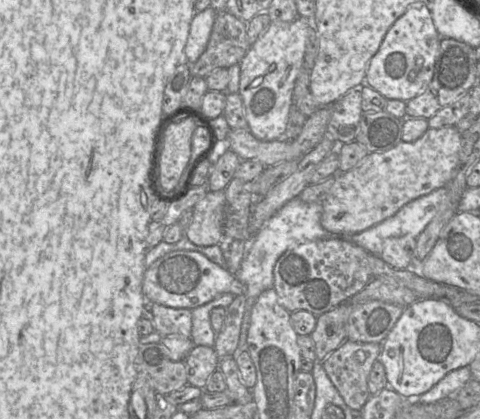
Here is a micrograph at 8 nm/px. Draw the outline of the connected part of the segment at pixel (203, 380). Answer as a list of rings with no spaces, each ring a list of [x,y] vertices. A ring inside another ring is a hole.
[[[198,345],[184,361],[188,368],[188,384],[204,389],[211,374],[219,368],[220,358],[213,347]]]

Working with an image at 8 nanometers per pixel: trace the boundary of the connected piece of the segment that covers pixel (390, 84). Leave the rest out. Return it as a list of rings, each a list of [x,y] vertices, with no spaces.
[[[424,2],[410,4],[406,12],[389,28],[378,51],[368,62],[365,83],[388,100],[407,102],[413,99],[425,90],[433,78],[441,39],[427,5]]]

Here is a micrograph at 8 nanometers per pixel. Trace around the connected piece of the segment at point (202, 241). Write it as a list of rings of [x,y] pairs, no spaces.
[[[209,191],[193,207],[193,220],[185,232],[187,238],[198,246],[218,245],[223,234],[225,216],[225,191]]]

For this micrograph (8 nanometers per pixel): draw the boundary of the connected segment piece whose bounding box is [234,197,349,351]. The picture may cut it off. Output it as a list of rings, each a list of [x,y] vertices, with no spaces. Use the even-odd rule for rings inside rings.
[[[295,197],[279,209],[256,234],[246,241],[243,259],[238,271],[234,274],[239,281],[247,286],[238,350],[246,351],[248,349],[247,334],[252,307],[263,291],[273,288],[274,267],[280,256],[299,244],[315,240],[340,239],[342,235],[349,235],[347,233],[332,233],[324,229],[320,222],[322,213],[322,202],[304,202],[299,197]]]

